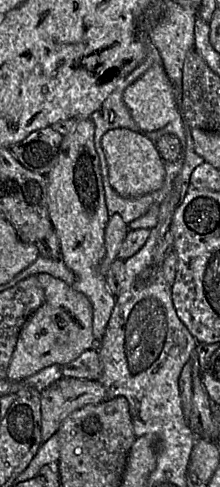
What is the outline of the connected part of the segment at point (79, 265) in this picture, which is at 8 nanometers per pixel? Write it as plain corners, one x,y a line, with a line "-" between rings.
89,118
78,120
72,130
63,136
55,164
48,176
48,211
53,229
60,242
60,256
65,265
74,273
75,281
71,285
74,290
83,293
91,302
93,309
93,335
99,348
111,313
115,306
116,296
108,289
99,266
105,256
104,235
110,218
108,213
103,184
100,157
95,146
95,125

